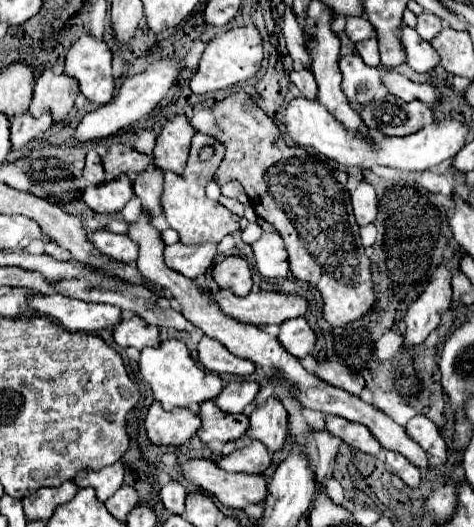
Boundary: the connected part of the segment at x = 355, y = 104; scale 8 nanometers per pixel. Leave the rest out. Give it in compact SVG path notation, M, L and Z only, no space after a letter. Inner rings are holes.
M357 53L343 55L339 59L341 75L343 75L343 93L349 101L349 105L359 111L365 103L375 99L375 91L381 83L379 69L365 65L365 61Z

